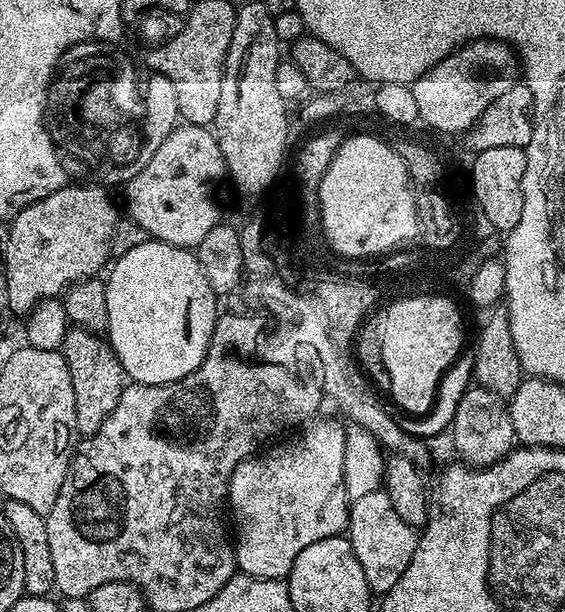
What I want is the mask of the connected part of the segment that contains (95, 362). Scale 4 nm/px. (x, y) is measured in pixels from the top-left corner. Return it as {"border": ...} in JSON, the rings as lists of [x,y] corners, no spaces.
{"border":[[[73,326],[64,338],[62,354],[70,369],[70,381],[74,381],[77,432],[91,433],[102,429],[102,421],[114,413],[114,405],[118,405],[118,397],[122,397],[126,386],[126,376],[118,357],[112,352],[112,344],[95,331]]]}

